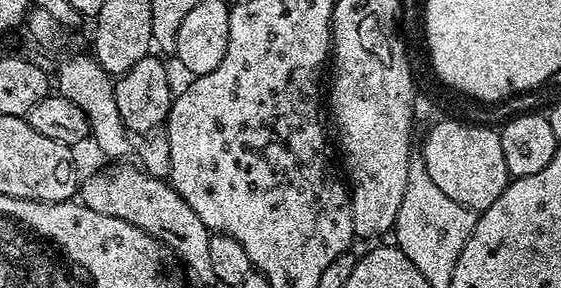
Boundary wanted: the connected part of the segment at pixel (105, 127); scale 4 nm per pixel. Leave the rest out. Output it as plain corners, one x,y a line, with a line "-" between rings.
68,56
56,72
60,77
55,77
54,84
58,87
59,95
70,98
74,106
78,106
86,114
91,139
96,139
96,144
105,152
108,158
128,158
132,152
132,140
127,128
122,122
122,114
118,114
118,102
116,101
116,85
113,77
102,68
95,56

